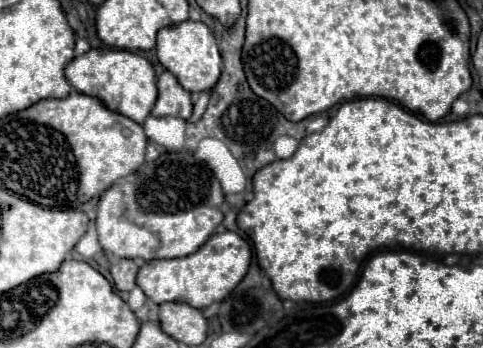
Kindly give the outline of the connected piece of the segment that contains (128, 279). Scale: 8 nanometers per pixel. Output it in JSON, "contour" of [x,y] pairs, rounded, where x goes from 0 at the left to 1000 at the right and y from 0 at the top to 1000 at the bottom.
{"contour":[[[240,744],[228,767],[228,784],[244,836],[273,836],[282,825],[286,756],[277,744]]]}

